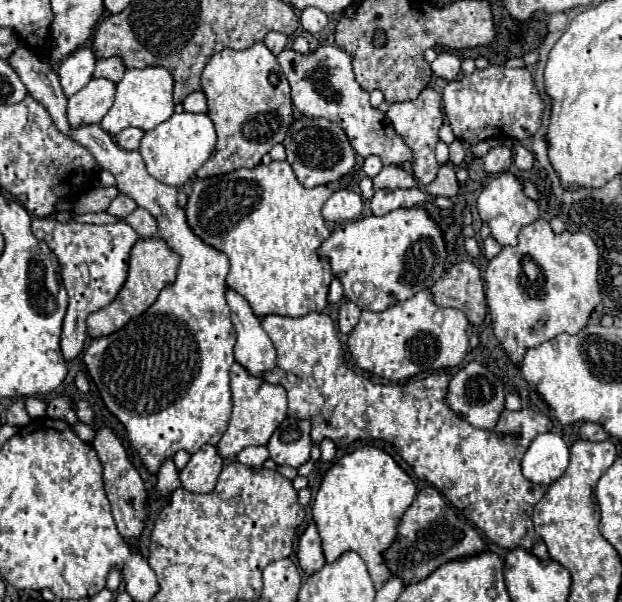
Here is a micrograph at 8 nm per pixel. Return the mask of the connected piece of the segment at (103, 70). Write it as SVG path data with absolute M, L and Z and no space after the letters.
M108 57L108 59L98 59L94 77L106 77L106 79L118 83L124 73L126 73L124 61L120 57Z

